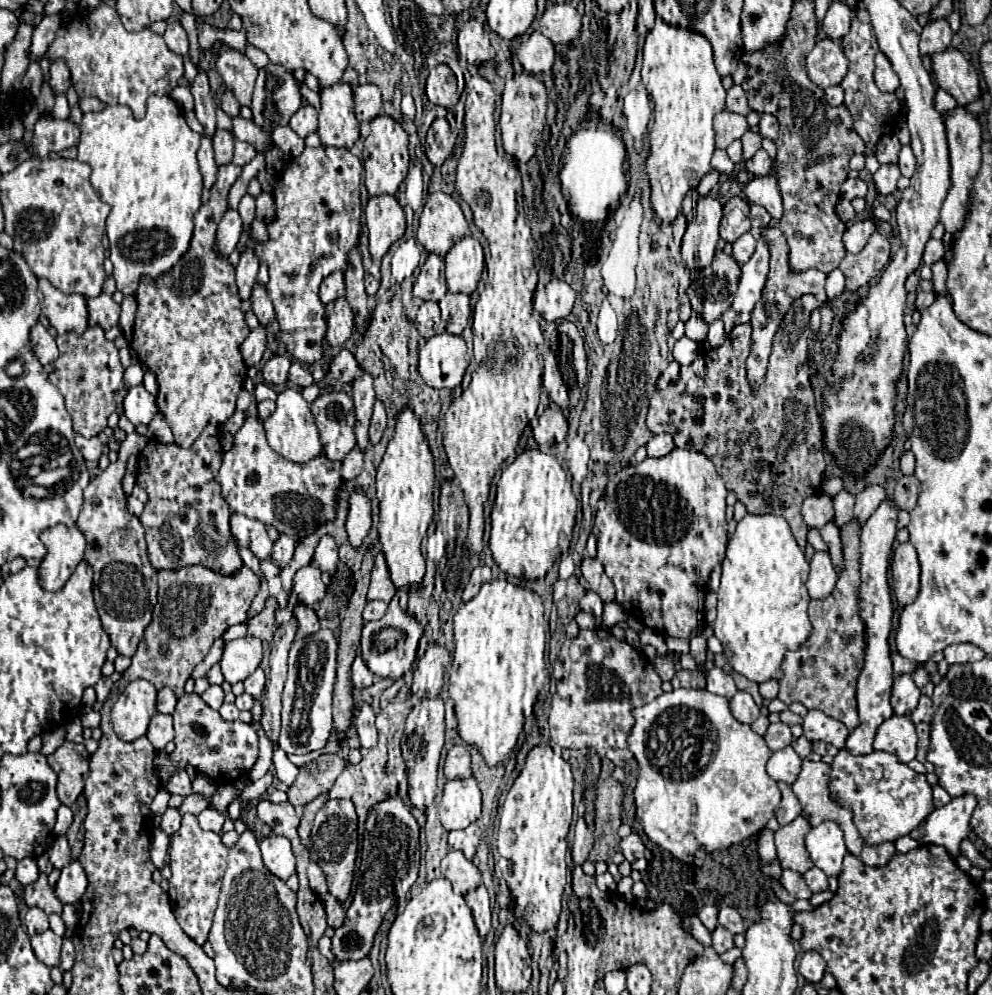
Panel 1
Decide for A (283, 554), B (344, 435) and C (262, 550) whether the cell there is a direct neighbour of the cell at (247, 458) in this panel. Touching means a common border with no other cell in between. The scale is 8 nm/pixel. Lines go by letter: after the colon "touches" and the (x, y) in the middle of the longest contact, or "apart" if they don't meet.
A: touches (289, 536)
B: touches (330, 458)
C: touches (250, 518)

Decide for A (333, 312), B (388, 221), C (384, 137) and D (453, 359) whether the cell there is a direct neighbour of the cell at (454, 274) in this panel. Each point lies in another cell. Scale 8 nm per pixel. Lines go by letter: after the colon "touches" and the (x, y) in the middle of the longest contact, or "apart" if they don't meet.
A: apart
B: apart
C: apart
D: apart

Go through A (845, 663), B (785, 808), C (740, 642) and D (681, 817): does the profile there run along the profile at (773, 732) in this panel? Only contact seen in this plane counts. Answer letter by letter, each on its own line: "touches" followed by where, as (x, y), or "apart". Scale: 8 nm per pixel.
A: apart
B: apart
C: apart
D: touches (767, 744)

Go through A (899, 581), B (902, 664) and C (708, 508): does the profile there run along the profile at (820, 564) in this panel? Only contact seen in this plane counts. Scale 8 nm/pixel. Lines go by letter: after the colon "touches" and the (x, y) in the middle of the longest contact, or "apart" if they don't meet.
A: apart
B: apart
C: apart

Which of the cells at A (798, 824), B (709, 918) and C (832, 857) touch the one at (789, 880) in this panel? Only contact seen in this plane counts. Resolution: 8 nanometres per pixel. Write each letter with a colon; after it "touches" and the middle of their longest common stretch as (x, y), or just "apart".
A: touches (793, 870)
B: apart
C: apart

